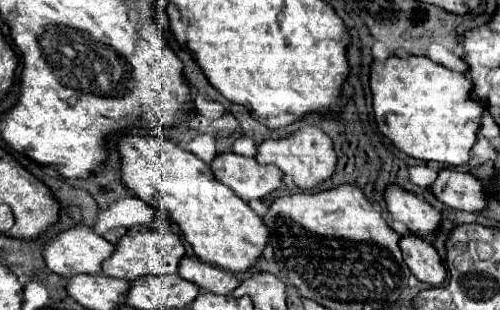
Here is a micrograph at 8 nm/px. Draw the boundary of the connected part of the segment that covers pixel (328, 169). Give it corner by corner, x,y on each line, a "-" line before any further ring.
306,125
300,129
300,133
294,133
286,139
278,139
278,141
268,139
268,141
260,143
256,161
262,165
270,165
270,163
276,165
286,175
290,175
300,189
306,191
306,189
312,189
320,183
324,183
326,179
330,179
334,175
338,157
334,153
330,137
318,125

